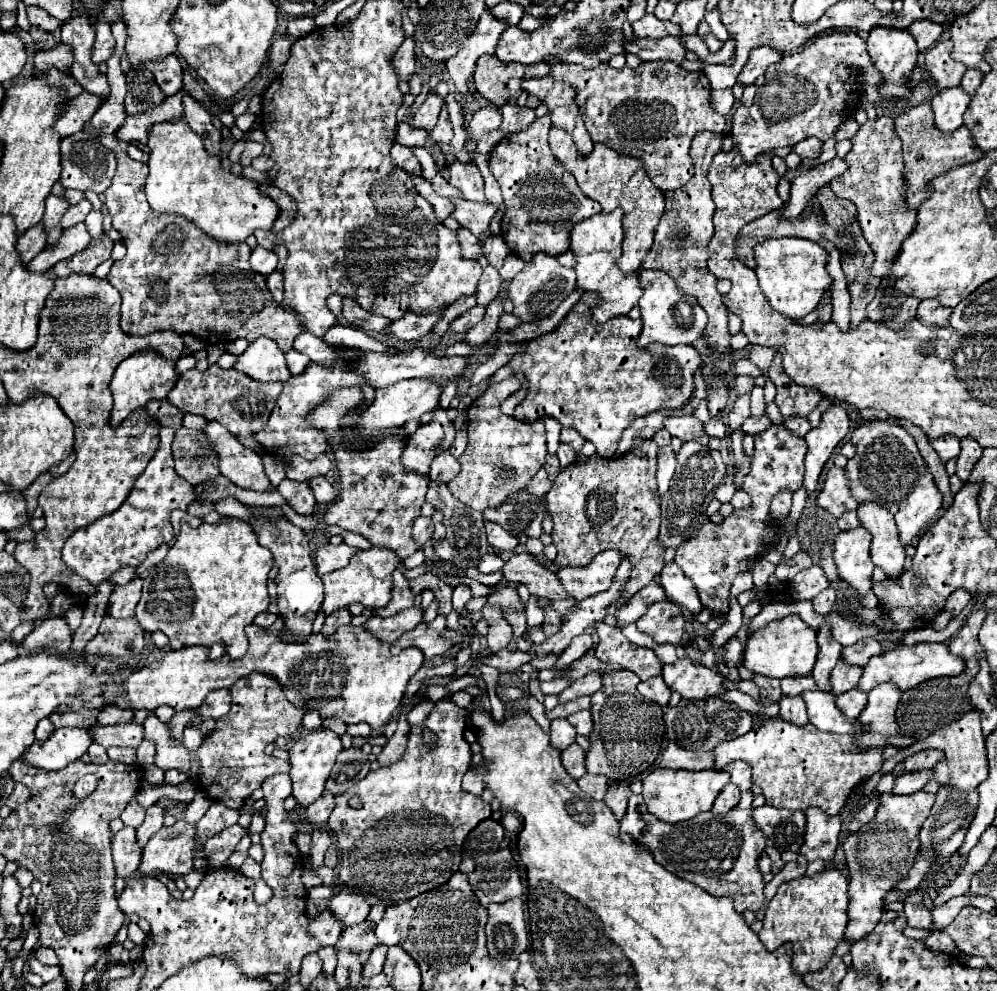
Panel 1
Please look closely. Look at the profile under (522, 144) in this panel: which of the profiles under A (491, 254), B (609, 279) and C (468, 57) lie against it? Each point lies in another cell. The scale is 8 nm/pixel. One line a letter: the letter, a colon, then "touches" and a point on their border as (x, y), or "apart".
A: touches (505, 243)
B: touches (579, 222)
C: apart

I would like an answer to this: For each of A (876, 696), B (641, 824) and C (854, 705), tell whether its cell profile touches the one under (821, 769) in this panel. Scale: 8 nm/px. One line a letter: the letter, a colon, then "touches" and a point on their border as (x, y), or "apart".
A: touches (867, 748)
B: touches (747, 764)
C: apart

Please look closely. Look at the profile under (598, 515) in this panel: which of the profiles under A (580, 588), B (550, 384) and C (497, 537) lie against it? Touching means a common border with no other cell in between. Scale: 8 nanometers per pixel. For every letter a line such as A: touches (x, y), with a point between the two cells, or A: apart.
A: touches (593, 558)
B: touches (603, 457)
C: apart

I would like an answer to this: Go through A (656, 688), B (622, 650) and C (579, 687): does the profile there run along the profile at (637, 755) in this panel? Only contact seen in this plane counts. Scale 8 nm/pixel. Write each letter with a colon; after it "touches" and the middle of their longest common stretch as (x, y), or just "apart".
A: touches (647, 697)
B: touches (633, 672)
C: touches (602, 685)

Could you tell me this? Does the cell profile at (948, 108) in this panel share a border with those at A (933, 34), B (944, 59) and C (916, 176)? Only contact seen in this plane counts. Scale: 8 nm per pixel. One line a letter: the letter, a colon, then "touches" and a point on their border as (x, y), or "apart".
A: apart
B: touches (947, 87)
C: touches (935, 122)

